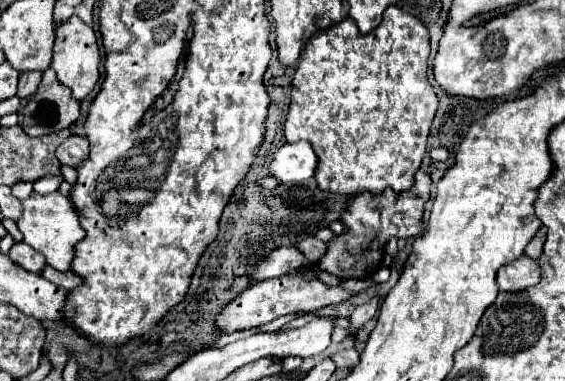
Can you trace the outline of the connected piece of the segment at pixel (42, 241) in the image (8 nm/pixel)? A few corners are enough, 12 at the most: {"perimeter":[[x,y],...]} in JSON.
{"perimeter":[[64,195],[22,201],[24,241],[58,271],[70,271],[84,239]]}

